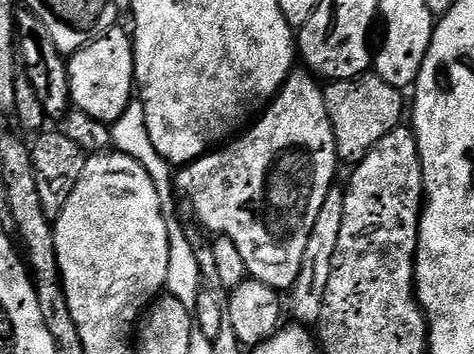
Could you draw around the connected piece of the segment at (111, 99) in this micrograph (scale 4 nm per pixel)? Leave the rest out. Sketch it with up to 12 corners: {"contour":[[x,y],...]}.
{"contour":[[117,26],[71,53],[72,103],[113,125],[134,100],[134,40]]}

